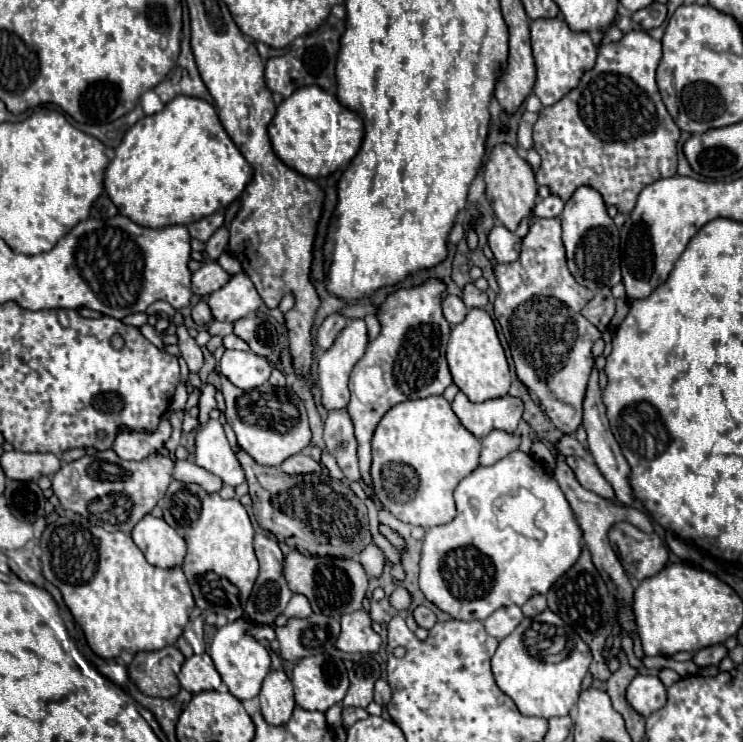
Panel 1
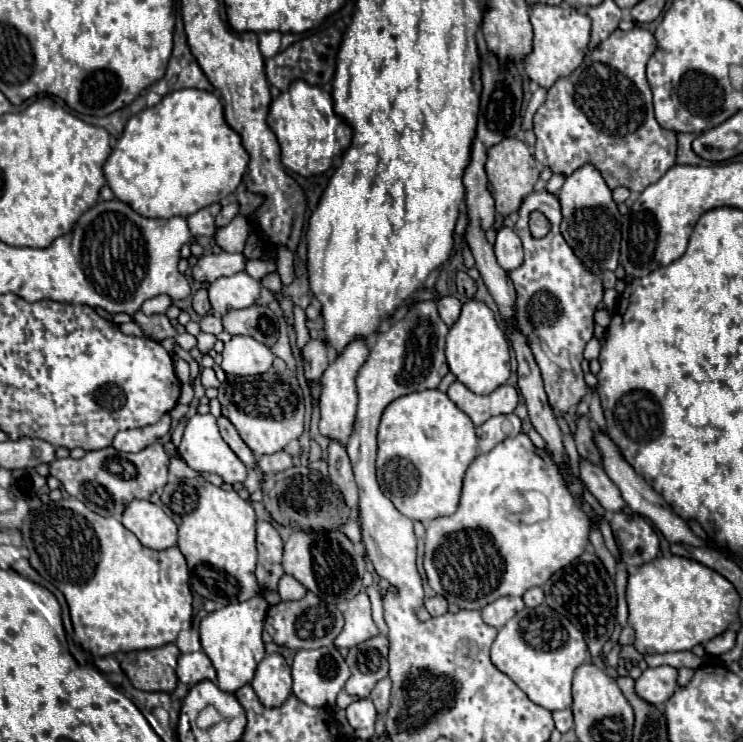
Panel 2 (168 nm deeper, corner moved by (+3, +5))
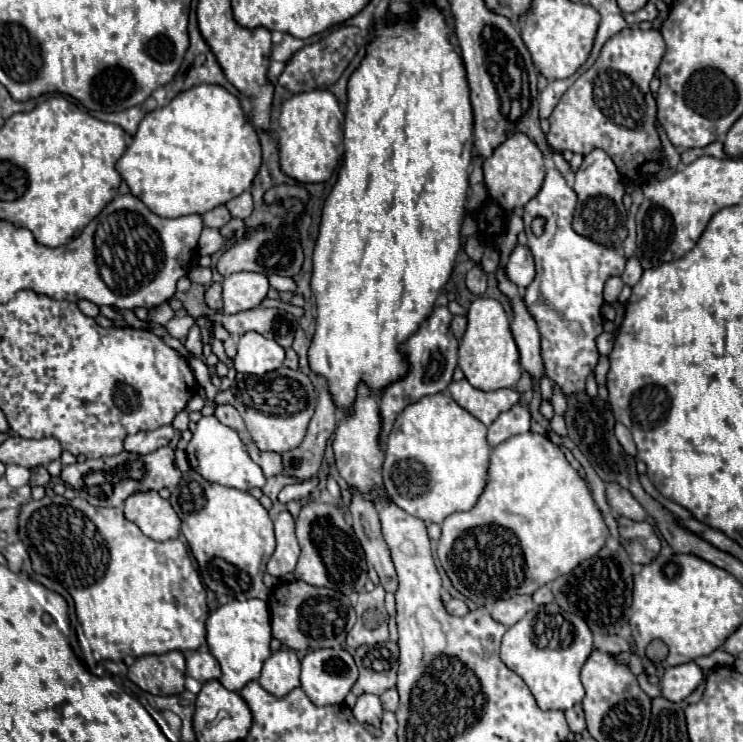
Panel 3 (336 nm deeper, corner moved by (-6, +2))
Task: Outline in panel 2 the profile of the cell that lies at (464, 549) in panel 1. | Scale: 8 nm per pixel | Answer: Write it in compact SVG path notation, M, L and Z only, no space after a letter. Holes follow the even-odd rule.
M520 432L518 436L502 440L490 452L476 456L476 460L468 466L458 510L452 516L432 520L426 528L424 570L436 594L444 596L448 602L458 604L460 608L482 610L486 604L498 600L500 596L522 596L528 588L542 586L554 572L562 570L584 552L588 544L588 534L590 518L580 510L578 502L572 498L558 464L554 464L554 460L544 450L538 450L530 442L530 438L524 432ZM530 490L546 496L548 516L534 524L510 520L510 514L530 512L532 506L522 496Z

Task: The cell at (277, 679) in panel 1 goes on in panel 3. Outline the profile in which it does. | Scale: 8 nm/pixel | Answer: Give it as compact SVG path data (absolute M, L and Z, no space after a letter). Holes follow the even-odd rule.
M281 649L273 653L265 663L259 677L259 685L273 697L285 697L299 687L299 659L293 651Z

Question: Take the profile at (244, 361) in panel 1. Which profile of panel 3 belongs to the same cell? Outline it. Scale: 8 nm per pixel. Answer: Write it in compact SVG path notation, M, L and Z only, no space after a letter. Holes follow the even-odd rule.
M249 331L241 335L235 355L235 371L247 375L265 375L283 365L285 349L279 347L273 339Z

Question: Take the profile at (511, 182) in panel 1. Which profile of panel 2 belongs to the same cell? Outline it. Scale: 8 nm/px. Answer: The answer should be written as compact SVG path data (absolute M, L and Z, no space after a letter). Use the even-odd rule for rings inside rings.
M506 138L506 140L502 140L500 144L496 144L488 150L486 174L488 174L492 198L496 200L496 212L500 216L508 216L512 212L518 212L522 200L534 190L534 184L540 176L540 170L536 168L536 160L522 140Z

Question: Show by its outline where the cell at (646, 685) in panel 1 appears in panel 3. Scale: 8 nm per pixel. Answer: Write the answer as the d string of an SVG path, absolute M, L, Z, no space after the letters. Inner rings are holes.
M683 663L665 669L661 679L661 695L673 703L681 703L701 683L703 671L695 663Z

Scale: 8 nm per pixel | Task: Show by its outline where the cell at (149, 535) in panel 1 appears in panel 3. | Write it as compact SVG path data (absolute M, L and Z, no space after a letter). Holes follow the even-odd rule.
M155 491L131 495L125 503L125 517L153 541L177 539L181 533L179 515L173 511L171 503L161 499Z

